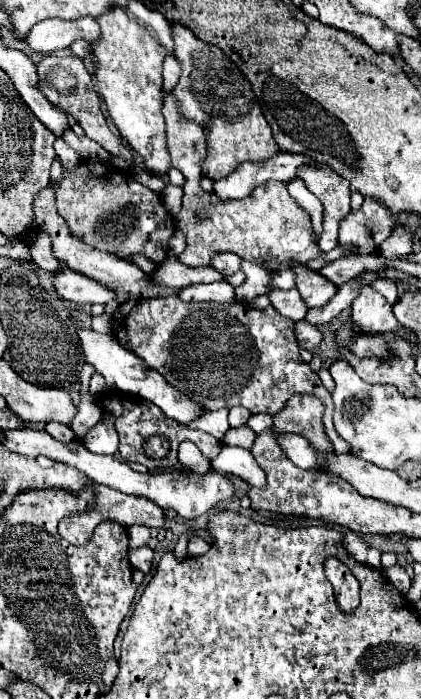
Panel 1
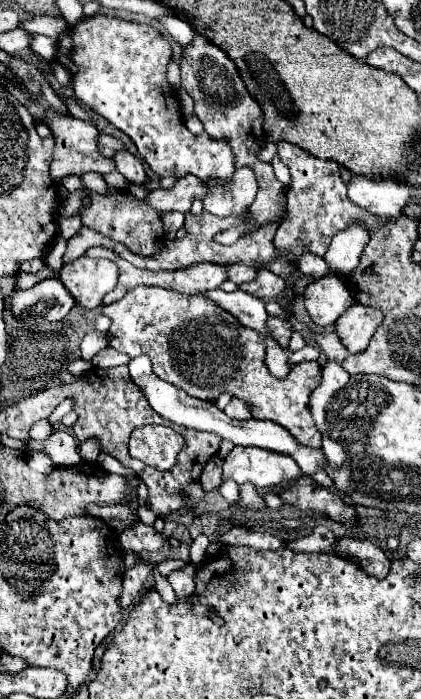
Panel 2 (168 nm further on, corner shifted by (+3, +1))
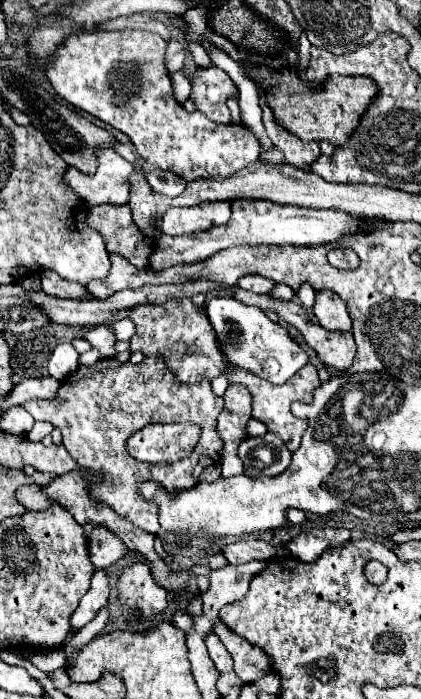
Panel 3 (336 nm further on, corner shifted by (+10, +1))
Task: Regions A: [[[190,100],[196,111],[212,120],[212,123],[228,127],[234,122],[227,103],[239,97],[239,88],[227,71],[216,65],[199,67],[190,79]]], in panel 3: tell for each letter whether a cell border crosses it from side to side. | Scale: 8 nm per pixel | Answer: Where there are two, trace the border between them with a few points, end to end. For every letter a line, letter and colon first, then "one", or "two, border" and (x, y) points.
A: one

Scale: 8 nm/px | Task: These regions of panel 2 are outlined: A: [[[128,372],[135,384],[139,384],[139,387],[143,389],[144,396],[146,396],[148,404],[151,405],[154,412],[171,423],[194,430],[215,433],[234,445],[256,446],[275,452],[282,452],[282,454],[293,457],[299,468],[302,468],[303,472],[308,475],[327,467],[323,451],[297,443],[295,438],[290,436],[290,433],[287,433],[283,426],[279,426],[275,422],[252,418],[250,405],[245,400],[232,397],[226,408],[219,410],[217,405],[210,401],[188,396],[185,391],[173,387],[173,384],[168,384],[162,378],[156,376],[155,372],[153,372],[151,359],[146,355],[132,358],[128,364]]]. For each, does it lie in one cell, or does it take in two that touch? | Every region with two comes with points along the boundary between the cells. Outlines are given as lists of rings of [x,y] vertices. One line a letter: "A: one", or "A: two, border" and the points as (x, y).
A: two, border (224, 410), (229, 418), (252, 418)

